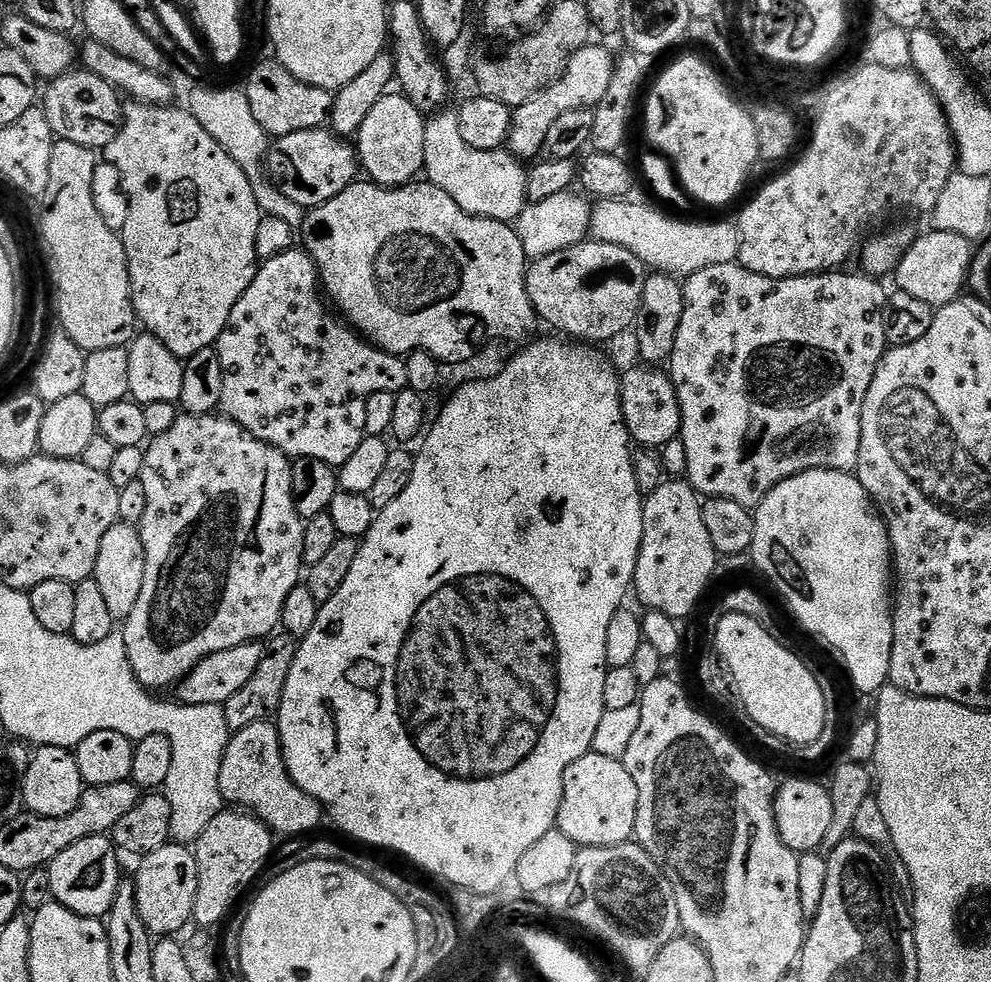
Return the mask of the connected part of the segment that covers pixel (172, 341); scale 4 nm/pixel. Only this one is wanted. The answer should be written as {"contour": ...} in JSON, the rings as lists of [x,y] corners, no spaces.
{"contour":[[[128,102],[124,104],[124,121],[120,127],[120,132],[110,142],[110,146],[103,149],[102,156],[109,160],[116,167],[116,172],[120,175],[120,184],[124,187],[124,196],[128,199],[128,213],[124,216],[124,232],[122,228],[122,239],[126,250],[126,262],[130,270],[130,290],[132,291],[132,305],[136,311],[137,321],[142,325],[143,331],[147,335],[158,338],[170,354],[187,358],[198,354],[202,350],[213,347],[216,339],[226,330],[230,322],[230,310],[246,294],[250,282],[254,282],[258,261],[256,259],[256,247],[254,238],[258,238],[258,222],[261,218],[258,198],[254,198],[254,184],[250,178],[246,178],[244,168],[202,130],[202,125],[198,123],[198,118],[188,111],[187,107],[161,106],[159,104],[142,104],[139,102]]]}

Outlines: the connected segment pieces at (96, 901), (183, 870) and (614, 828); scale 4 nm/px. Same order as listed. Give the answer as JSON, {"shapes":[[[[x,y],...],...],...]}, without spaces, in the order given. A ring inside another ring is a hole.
{"shapes":[[[[107,835],[82,838],[47,864],[52,900],[79,916],[107,917],[122,881],[118,849]]],[[[170,842],[162,850],[154,850],[139,861],[140,869],[134,877],[138,914],[156,938],[172,938],[192,920],[194,894],[198,890],[196,853],[191,847]]],[[[587,752],[564,775],[564,789],[557,825],[580,848],[627,844],[633,839],[638,814],[638,786],[630,778],[623,759]]]]}

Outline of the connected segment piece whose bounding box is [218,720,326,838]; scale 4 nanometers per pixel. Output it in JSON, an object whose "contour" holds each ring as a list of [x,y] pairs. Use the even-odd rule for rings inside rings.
{"contour":[[[272,720],[254,722],[242,730],[232,732],[226,754],[222,758],[222,770],[218,774],[218,786],[225,801],[240,810],[247,810],[280,838],[306,836],[317,831],[320,819],[325,819],[325,809],[302,786],[290,778],[280,745],[280,729]]]}

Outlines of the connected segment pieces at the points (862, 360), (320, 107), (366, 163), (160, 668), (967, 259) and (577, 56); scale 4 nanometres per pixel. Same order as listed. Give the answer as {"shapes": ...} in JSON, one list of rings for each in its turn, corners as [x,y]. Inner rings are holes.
{"shapes":[[[[738,262],[723,264],[722,266],[710,266],[706,270],[698,270],[693,276],[687,277],[683,281],[684,285],[684,309],[682,310],[682,323],[678,326],[678,338],[674,338],[674,350],[670,359],[667,361],[666,368],[674,382],[674,390],[678,394],[678,402],[682,410],[682,427],[678,439],[686,446],[686,466],[688,467],[687,481],[692,485],[701,497],[704,498],[730,498],[730,502],[738,502],[738,506],[749,510],[755,510],[759,504],[786,478],[794,478],[798,474],[808,472],[809,470],[826,470],[827,472],[850,472],[855,473],[858,466],[858,450],[862,446],[862,402],[866,402],[866,390],[870,390],[870,382],[874,382],[874,374],[880,365],[880,359],[883,358],[886,349],[889,347],[886,338],[886,326],[884,325],[884,308],[888,305],[889,293],[884,292],[884,288],[879,279],[873,278],[867,274],[860,276],[847,276],[847,271],[833,270],[831,272],[822,272],[815,276],[791,276],[775,280],[766,278],[762,274],[754,274],[746,270]]],[[[279,62],[271,63],[258,65],[249,74],[248,85],[243,85],[242,88],[250,102],[250,111],[254,113],[254,119],[258,121],[258,126],[262,126],[262,130],[266,130],[269,137],[272,138],[285,136],[286,134],[298,134],[298,130],[314,130],[315,128],[325,127],[332,115],[333,93],[327,88],[310,86],[306,82],[294,78],[294,74],[290,74],[290,70],[283,68]]],[[[385,94],[381,100],[374,102],[374,110],[366,114],[366,122],[362,122],[354,137],[359,167],[368,171],[367,179],[371,183],[385,188],[411,184],[424,172],[425,113],[418,111],[403,94],[392,95]]],[[[223,414],[177,415],[174,426],[170,426],[166,434],[158,434],[147,441],[139,480],[146,489],[146,514],[142,514],[142,522],[138,525],[142,546],[146,550],[146,578],[142,578],[142,594],[138,594],[138,603],[134,605],[130,618],[123,621],[122,631],[126,654],[138,682],[149,690],[157,690],[156,688],[168,688],[171,684],[172,687],[179,685],[180,681],[192,673],[194,666],[198,666],[198,662],[202,662],[210,654],[263,641],[263,636],[271,637],[281,627],[282,606],[286,606],[290,590],[301,583],[302,573],[306,568],[302,558],[305,521],[301,520],[292,497],[292,460],[274,446],[254,438],[254,434],[250,434],[245,428],[238,426],[238,422],[229,420]]],[[[928,230],[928,233],[917,235],[916,241],[908,247],[904,257],[900,259],[900,265],[896,267],[894,273],[895,287],[901,292],[911,294],[914,298],[926,302],[933,310],[939,310],[948,304],[954,303],[955,300],[961,299],[968,282],[968,271],[972,269],[972,257],[974,255],[973,241],[962,238],[962,234],[946,234]]],[[[589,46],[574,53],[569,58],[568,65],[564,67],[563,72],[547,88],[513,111],[512,129],[506,145],[507,151],[521,162],[535,161],[541,155],[542,141],[546,138],[550,126],[554,122],[558,122],[558,118],[562,118],[562,114],[570,114],[570,110],[579,108],[595,109],[596,104],[602,102],[615,69],[614,56],[611,56],[604,48]]]]}

